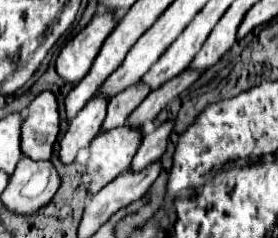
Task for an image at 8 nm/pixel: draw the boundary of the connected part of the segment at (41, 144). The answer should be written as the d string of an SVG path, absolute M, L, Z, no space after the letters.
M50 91L36 95L36 99L22 111L22 155L42 161L50 159L52 145L58 135L58 103Z

